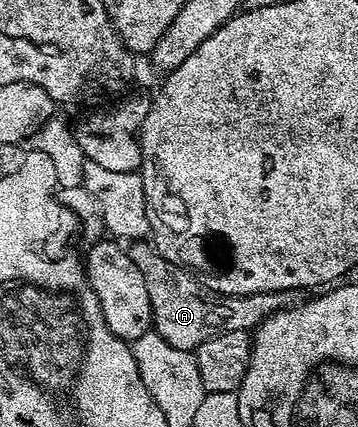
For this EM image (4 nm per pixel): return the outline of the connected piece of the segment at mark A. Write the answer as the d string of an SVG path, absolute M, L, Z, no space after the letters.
M145 243L130 244L127 252L135 267L143 271L143 283L147 283L147 295L151 295L152 328L173 347L195 351L204 341L220 333L256 330L272 313L291 309L303 300L300 289L251 293L248 297L218 295L208 284L200 285L197 282L200 280L190 270L163 259L152 244L141 244Z

